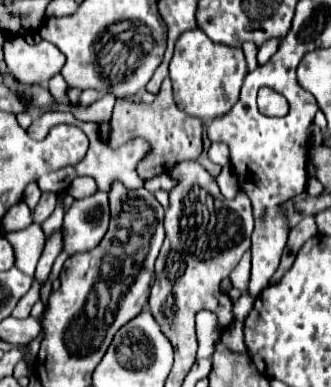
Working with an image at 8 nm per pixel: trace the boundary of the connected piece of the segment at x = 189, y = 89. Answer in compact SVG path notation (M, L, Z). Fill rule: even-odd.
M201 28L183 32L175 44L173 60L169 64L169 76L173 82L175 102L177 106L201 120L213 120L229 112L229 108L237 102L243 78L247 74L247 64L241 48L215 44L207 38Z

